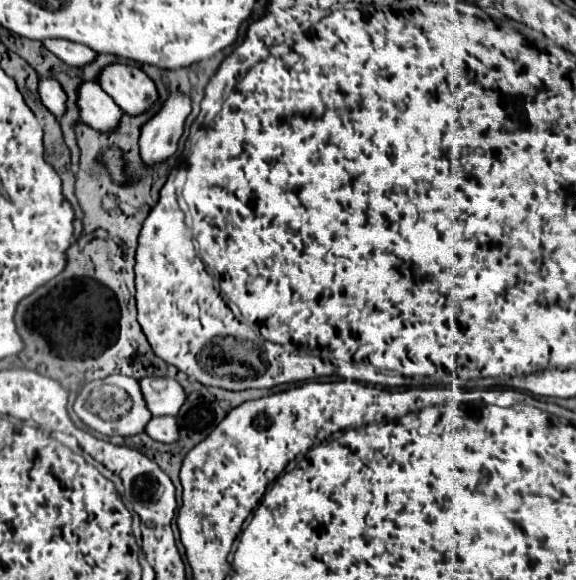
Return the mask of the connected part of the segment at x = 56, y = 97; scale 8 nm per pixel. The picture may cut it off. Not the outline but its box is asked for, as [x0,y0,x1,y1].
[38,78,66,118]

